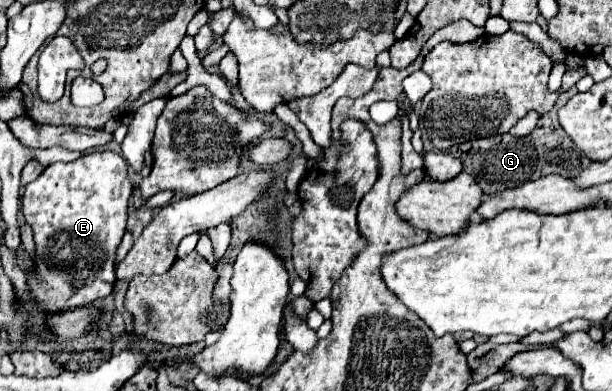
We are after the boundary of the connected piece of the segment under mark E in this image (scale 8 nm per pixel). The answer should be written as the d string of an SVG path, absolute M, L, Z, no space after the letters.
M91 151L73 163L53 163L43 169L43 173L25 185L21 211L25 221L33 229L35 241L35 271L27 281L29 297L41 309L41 329L49 331L49 317L65 309L75 309L87 305L95 299L107 297L117 281L115 275L115 255L127 225L127 205L133 191L129 179L127 161L113 151Z

